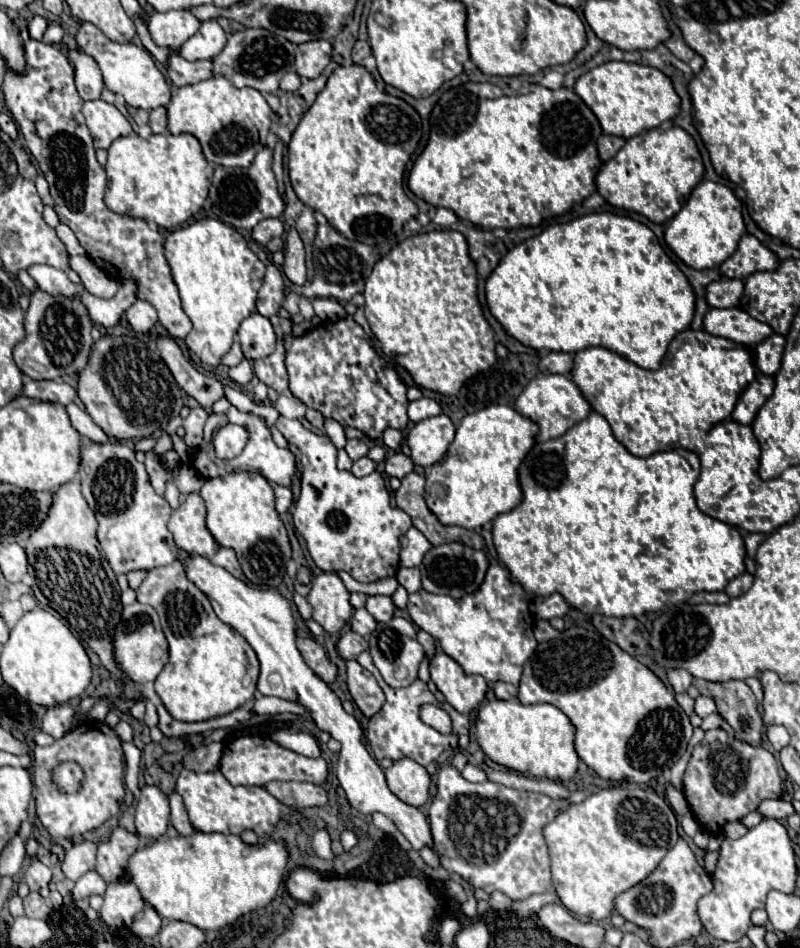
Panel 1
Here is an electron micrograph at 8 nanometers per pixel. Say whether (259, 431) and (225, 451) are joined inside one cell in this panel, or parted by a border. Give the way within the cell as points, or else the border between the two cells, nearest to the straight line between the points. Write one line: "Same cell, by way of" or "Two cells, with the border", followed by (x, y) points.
Two cells, with the border (211, 442), (214, 433), (217, 433), (223, 426), (236, 424), (243, 426), (247, 430), (248, 442), (243, 451)

